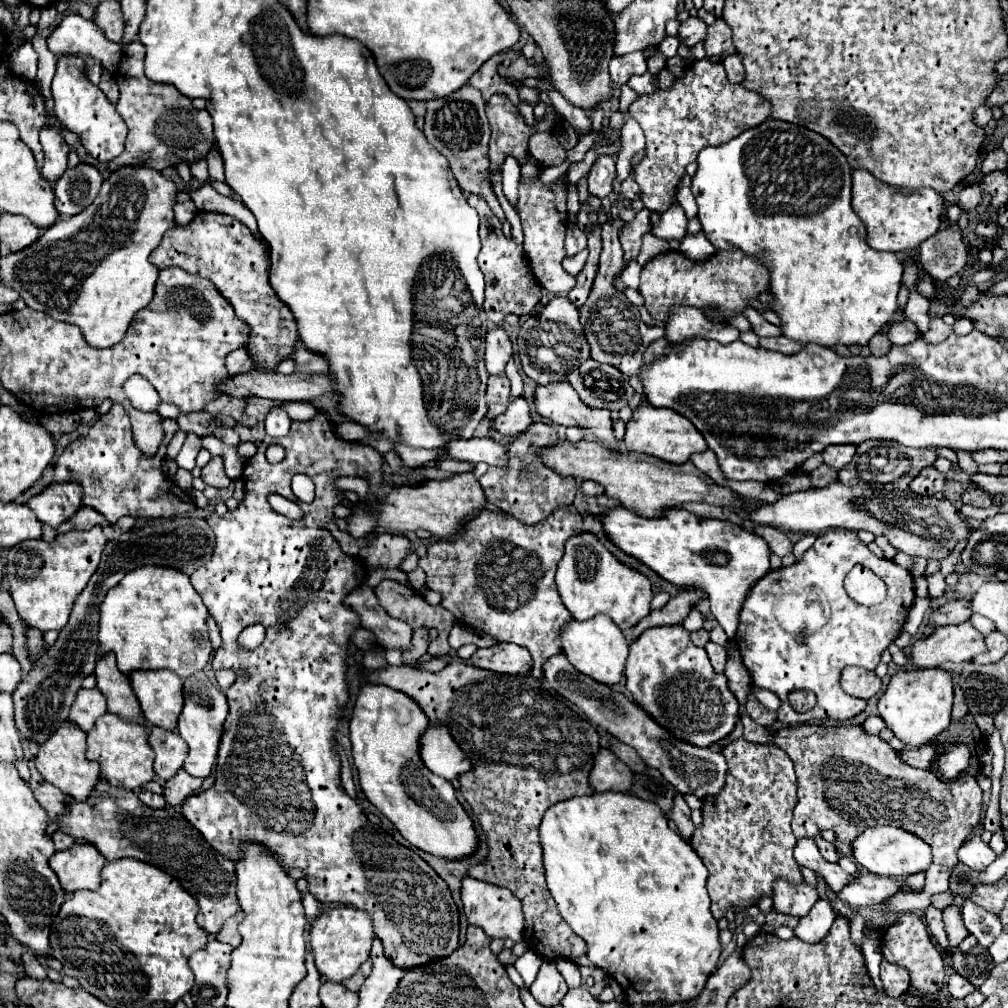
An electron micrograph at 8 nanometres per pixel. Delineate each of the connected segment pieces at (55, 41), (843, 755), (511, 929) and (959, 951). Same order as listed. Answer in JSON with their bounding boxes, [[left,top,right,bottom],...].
[[46,14,122,72],[770,726,982,892],[462,878,524,942],[952,936,994,988]]

